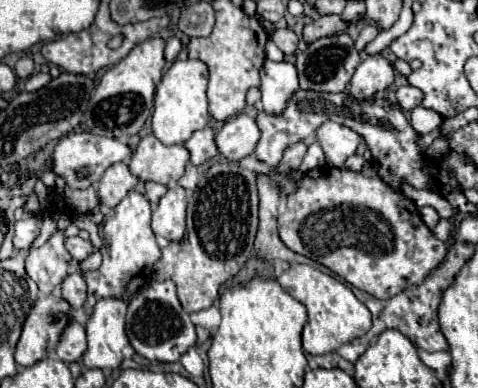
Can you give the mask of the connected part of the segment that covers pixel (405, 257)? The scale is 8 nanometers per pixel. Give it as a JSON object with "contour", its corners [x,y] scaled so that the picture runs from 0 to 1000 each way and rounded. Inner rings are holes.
{"contour":[[[665,430],[636,446],[623,492],[603,508],[598,544],[582,559],[582,595],[603,642],[674,678],[732,735],[791,771],[816,771],[849,740],[879,735],[933,657],[933,631],[887,580],[862,513],[791,456],[762,456],[757,446],[707,430]]]}

